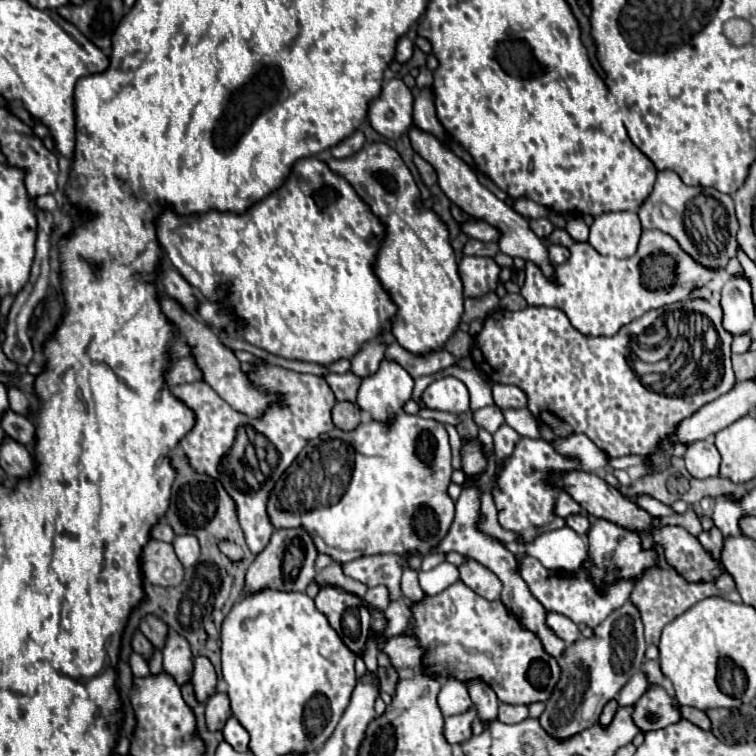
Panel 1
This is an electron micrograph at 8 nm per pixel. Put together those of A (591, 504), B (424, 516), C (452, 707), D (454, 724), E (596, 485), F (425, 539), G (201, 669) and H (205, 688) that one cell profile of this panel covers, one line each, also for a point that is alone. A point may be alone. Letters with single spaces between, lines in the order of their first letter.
A E
B F
C
D
G H

